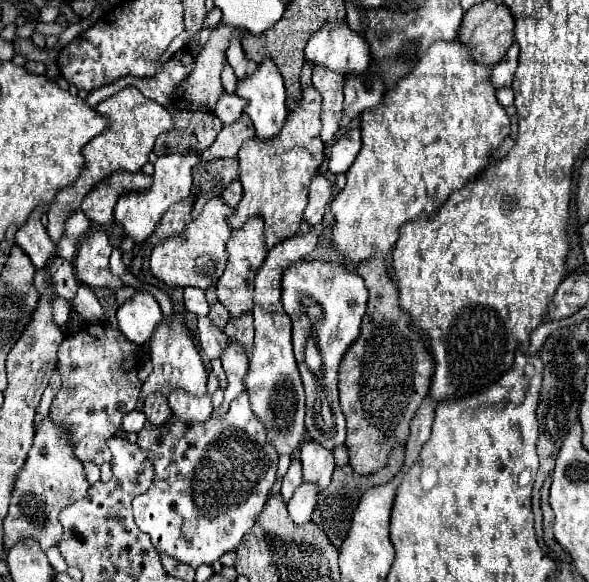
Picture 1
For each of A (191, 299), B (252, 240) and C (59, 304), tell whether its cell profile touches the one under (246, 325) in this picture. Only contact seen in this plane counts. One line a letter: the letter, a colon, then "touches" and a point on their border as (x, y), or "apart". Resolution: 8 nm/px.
A: apart
B: touches (240, 315)
C: apart

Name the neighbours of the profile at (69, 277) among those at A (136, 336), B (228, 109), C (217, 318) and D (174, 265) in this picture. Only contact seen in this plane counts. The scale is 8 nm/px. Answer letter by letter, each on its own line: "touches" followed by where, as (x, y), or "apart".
A: apart
B: apart
C: apart
D: apart

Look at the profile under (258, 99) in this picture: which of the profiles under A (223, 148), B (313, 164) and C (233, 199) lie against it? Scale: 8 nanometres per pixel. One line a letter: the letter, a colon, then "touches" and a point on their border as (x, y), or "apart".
A: touches (251, 122)
B: touches (275, 135)
C: apart

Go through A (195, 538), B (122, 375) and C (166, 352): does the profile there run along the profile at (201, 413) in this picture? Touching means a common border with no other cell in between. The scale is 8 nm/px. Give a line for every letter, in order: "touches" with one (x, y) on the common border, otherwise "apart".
A: touches (189, 423)
B: apart
C: touches (187, 393)

